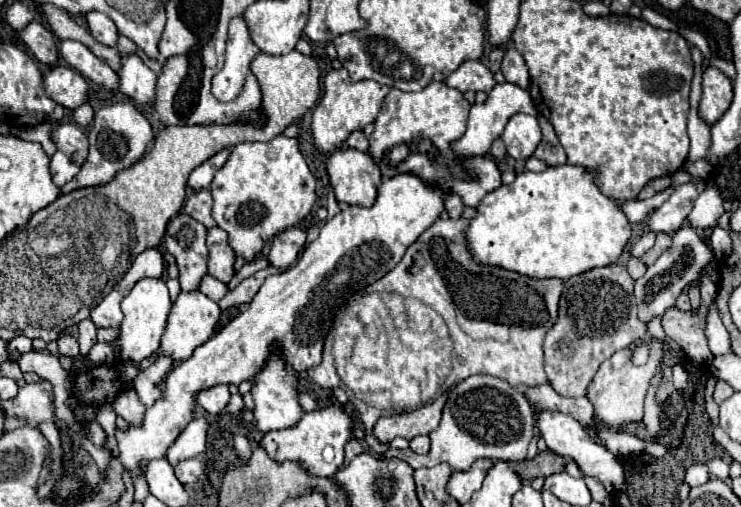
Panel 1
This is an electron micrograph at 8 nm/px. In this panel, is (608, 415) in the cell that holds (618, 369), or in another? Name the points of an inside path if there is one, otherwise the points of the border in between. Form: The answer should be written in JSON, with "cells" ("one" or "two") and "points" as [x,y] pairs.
{"cells":"one","points":[[614,392]]}

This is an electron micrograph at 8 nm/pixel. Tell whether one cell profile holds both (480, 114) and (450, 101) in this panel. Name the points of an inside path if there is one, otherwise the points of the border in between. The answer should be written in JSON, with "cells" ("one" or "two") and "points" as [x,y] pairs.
{"cells":"two","points":[[472,104],[465,134],[452,146],[452,148],[455,150],[455,153],[458,153],[459,155],[489,155]]}

